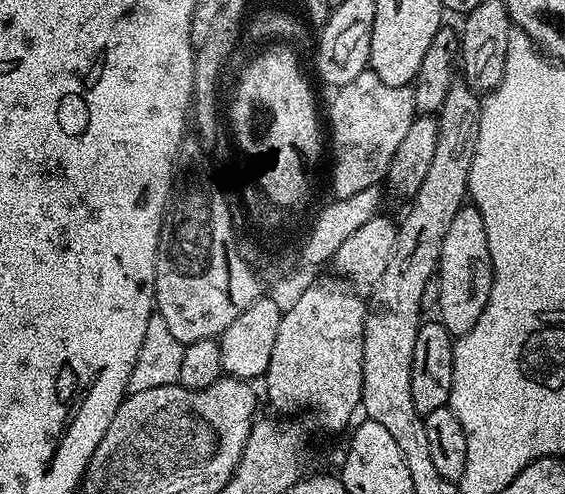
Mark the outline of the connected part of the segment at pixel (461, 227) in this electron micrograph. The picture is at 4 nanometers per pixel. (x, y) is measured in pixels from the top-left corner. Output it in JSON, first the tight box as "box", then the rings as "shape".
{"box":[436,203,494,337],"shape":[[[467,203],[460,211],[456,211],[456,219],[452,219],[448,235],[444,235],[444,247],[440,251],[436,276],[440,283],[437,320],[442,322],[451,337],[463,337],[465,333],[472,331],[472,327],[476,327],[476,319],[480,319],[480,311],[484,311],[488,303],[494,282],[492,255],[488,251],[484,219],[473,204]]]}

